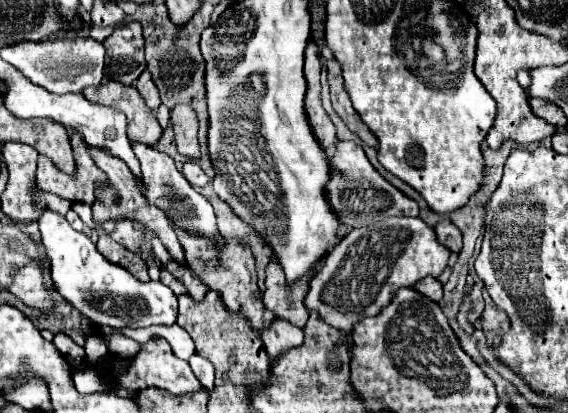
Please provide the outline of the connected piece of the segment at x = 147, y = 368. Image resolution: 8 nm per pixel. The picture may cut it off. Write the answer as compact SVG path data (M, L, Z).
M151 338L151 340L143 346L143 350L133 358L133 364L129 366L127 374L121 374L121 376L113 376L113 374L111 374L107 386L109 386L107 392L115 392L117 386L129 388L129 390L135 390L135 392L153 386L153 388L163 388L163 390L167 390L167 392L171 392L171 394L177 394L177 396L179 396L179 394L187 394L187 392L197 392L197 390L203 388L201 382L195 378L195 374L193 374L189 362L179 360L179 358L171 352L167 340L163 340L163 338L157 338L157 340Z

